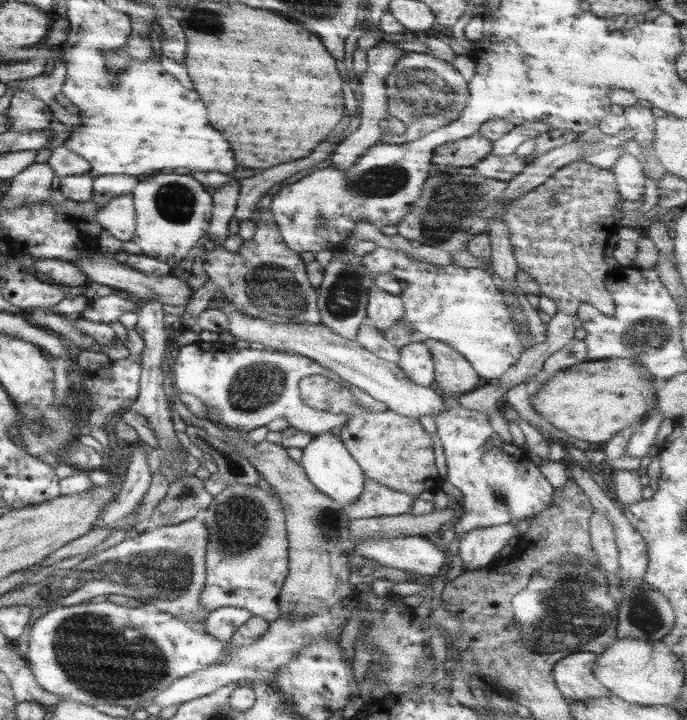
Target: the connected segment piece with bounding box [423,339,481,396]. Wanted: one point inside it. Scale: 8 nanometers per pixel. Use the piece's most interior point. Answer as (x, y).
(453, 375)

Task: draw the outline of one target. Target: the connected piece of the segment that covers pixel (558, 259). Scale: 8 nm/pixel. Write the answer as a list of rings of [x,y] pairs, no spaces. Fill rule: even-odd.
[[[577,160],[570,162],[555,170],[543,184],[535,189],[521,194],[519,198],[509,200],[503,206],[503,223],[509,229],[509,241],[512,244],[513,257],[517,269],[529,275],[539,287],[541,295],[546,296],[556,305],[556,314],[546,324],[546,335],[543,342],[533,343],[527,349],[523,349],[517,360],[497,378],[494,383],[498,388],[506,392],[508,389],[523,383],[525,378],[539,372],[543,360],[565,344],[573,340],[573,331],[576,325],[576,311],[581,304],[589,304],[604,316],[613,314],[614,303],[608,291],[604,288],[604,281],[610,267],[604,262],[603,248],[607,240],[616,232],[617,226],[613,224],[611,212],[617,210],[617,192],[613,173],[596,166]]]

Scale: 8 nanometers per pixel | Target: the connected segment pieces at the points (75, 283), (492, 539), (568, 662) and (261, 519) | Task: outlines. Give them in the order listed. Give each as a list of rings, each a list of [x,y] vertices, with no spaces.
[[[37,260],[33,262],[32,268],[34,276],[41,282],[51,282],[51,285],[61,288],[80,287],[83,289],[90,284],[74,264],[63,260]]]
[[[513,523],[468,530],[459,540],[457,548],[463,571],[487,567],[503,545],[513,543],[517,538],[518,532]]]
[[[576,651],[559,659],[551,669],[555,686],[565,700],[587,701],[597,697],[611,695],[593,676],[593,663],[597,655]]]
[[[231,484],[216,494],[207,509],[197,512],[194,520],[200,521],[207,530],[207,550],[205,551],[205,582],[199,593],[199,604],[203,610],[229,606],[243,608],[251,615],[267,622],[279,616],[279,589],[287,574],[287,538],[284,526],[285,515],[277,497],[257,485],[249,487]]]

